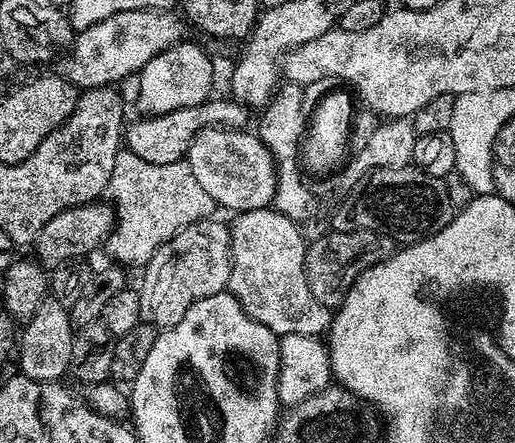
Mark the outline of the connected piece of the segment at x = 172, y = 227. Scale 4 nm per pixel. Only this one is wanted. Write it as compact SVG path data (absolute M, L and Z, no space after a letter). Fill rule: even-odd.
M120 149L109 176L106 197L115 208L115 226L107 237L105 251L123 266L142 268L177 232L189 224L210 218L217 205L193 176L190 164L184 160L173 164L149 164L127 149Z

